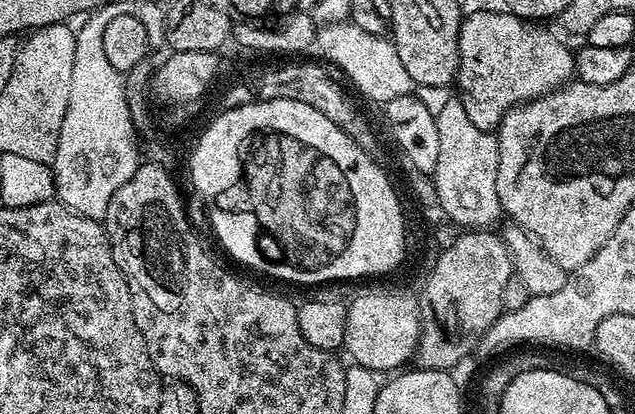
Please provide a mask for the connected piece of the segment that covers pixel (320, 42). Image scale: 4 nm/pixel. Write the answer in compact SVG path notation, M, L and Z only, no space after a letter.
M349 21L321 26L314 34L309 54L338 66L366 98L378 102L378 105L411 94L415 88L393 42L385 36L367 33Z

